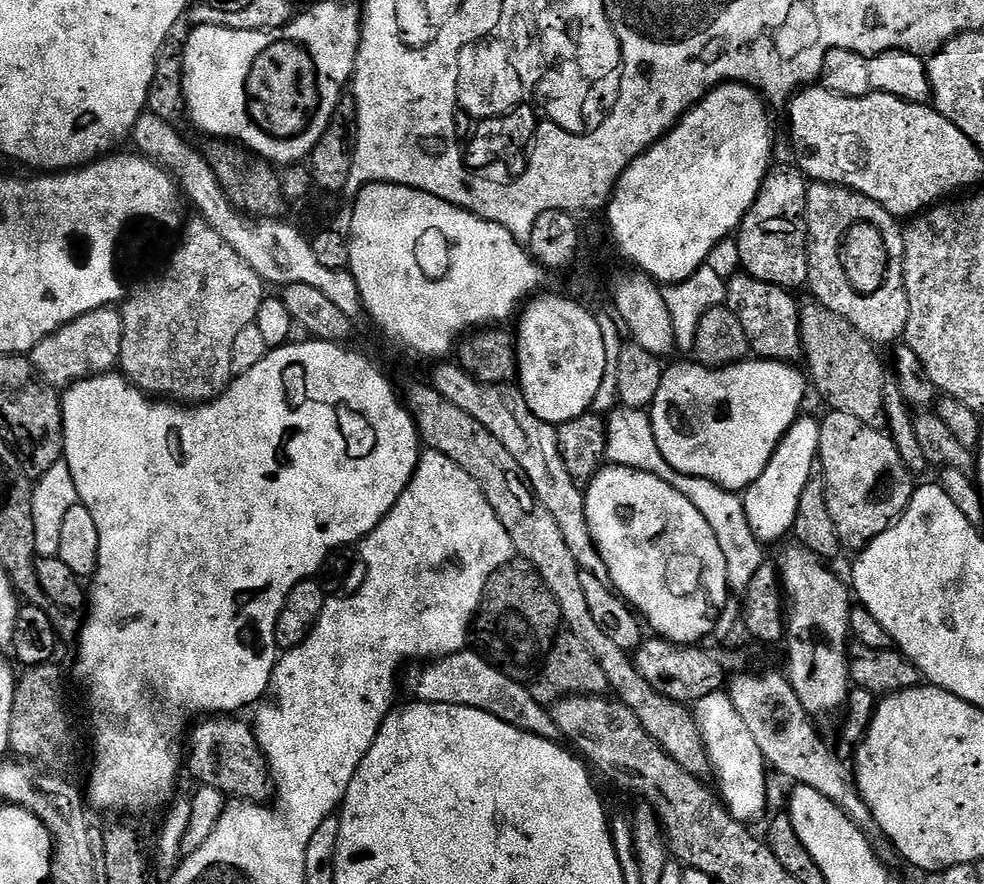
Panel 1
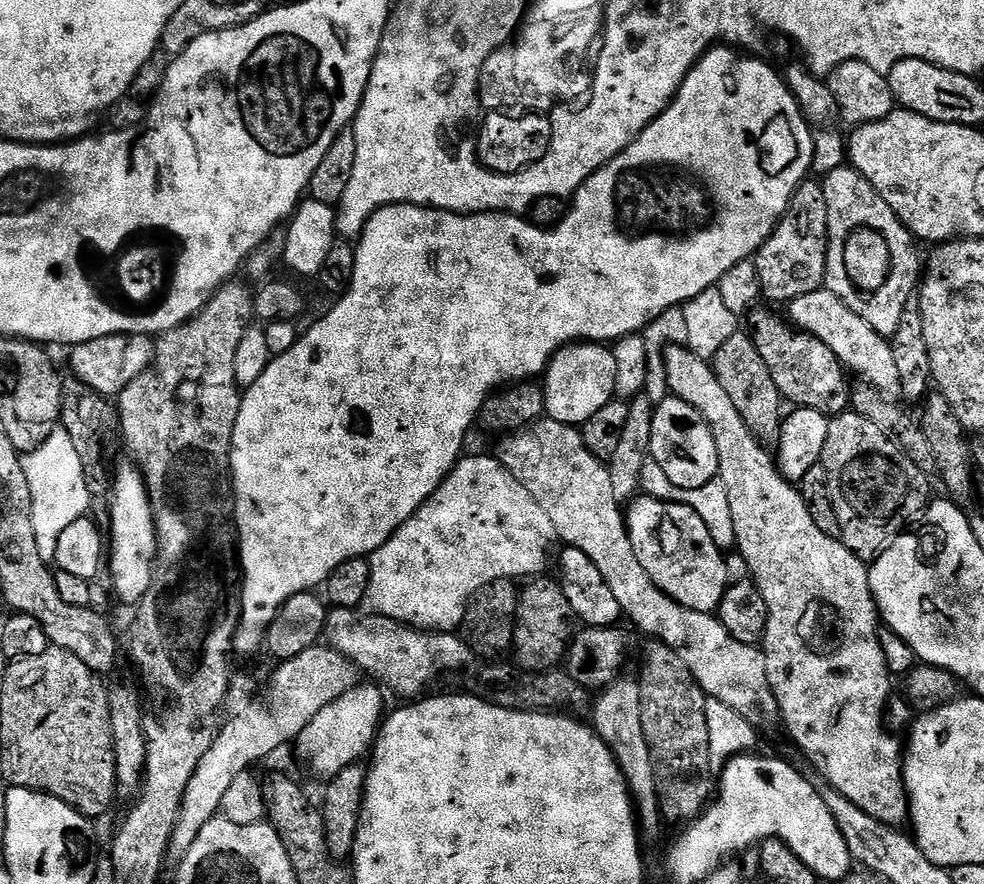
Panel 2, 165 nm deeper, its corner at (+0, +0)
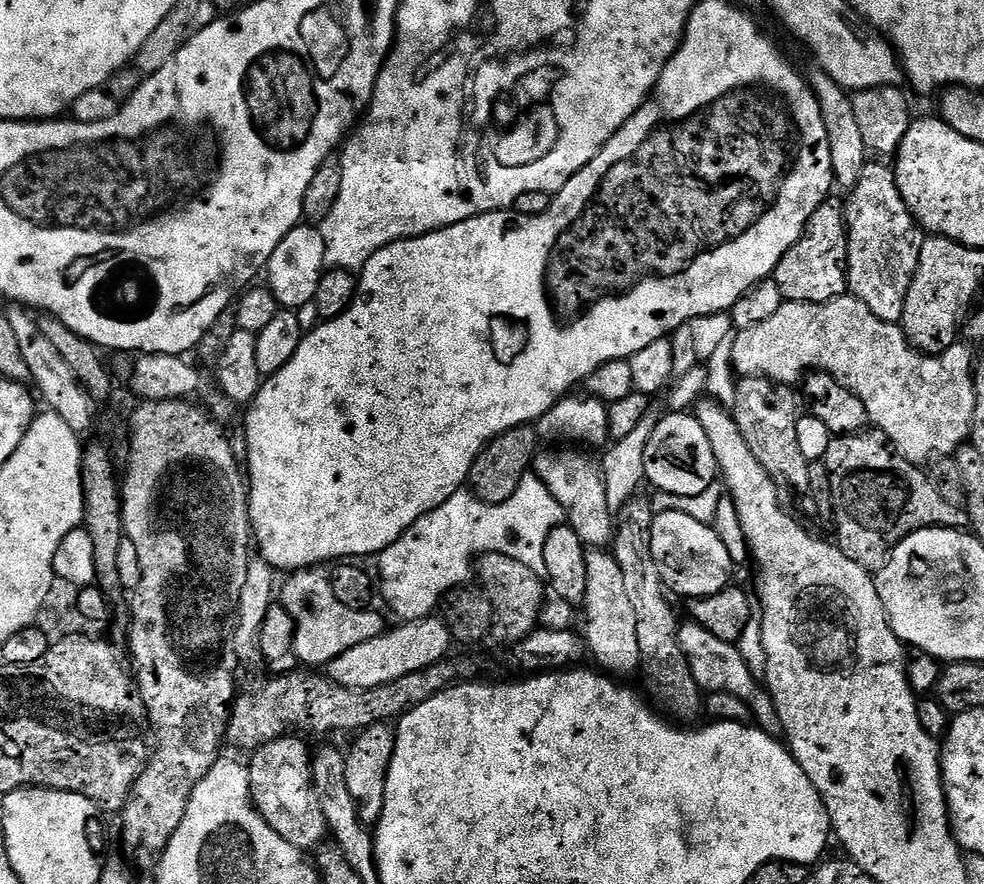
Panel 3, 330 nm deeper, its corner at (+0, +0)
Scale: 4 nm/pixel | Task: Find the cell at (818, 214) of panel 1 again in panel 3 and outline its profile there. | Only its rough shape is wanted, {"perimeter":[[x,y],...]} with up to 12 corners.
{"perimeter":[[895,171],[847,193],[848,292],[899,324],[922,229]]}

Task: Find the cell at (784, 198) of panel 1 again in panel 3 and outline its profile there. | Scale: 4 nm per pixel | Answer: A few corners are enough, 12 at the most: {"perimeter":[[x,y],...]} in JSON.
{"perimeter":[[829,198],[778,262],[785,301],[848,292],[848,221]]}

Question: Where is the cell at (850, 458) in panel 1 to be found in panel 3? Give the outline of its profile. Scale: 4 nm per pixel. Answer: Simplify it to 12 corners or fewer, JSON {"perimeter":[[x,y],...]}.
{"perimeter":[[879,430],[837,435],[835,543],[883,568],[923,528],[968,528]]}

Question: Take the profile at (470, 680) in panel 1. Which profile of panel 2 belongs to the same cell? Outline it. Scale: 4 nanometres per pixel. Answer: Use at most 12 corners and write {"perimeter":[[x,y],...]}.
{"perimeter":[[351,608],[327,643],[404,698],[423,697],[473,649]]}

